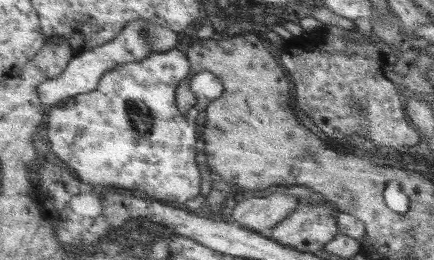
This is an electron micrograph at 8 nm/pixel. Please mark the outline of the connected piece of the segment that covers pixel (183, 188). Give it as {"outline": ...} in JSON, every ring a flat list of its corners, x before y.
{"outline":[[178,47,169,49,168,51,156,52,150,54,147,58,118,65,118,67,107,71,103,75,102,81,96,90,69,97,64,101,65,104,63,106,56,105,55,107,49,108,46,123,49,128,48,134,51,141,52,153,62,157,66,163,70,163,70,165,78,171,78,175,80,175,80,179,82,179,84,183,104,185,104,187,120,185,120,187,126,187,126,189,138,189,138,191,142,191,142,193,148,193,150,197,170,199,169,204,183,207,184,203,200,193,200,171,198,171,198,165,196,165,196,159,194,159,194,155,196,155,194,145,196,145,197,113,180,113,175,100,175,89,183,79,186,79,188,71,190,71,190,64,190,60,186,59,185,52]]}

